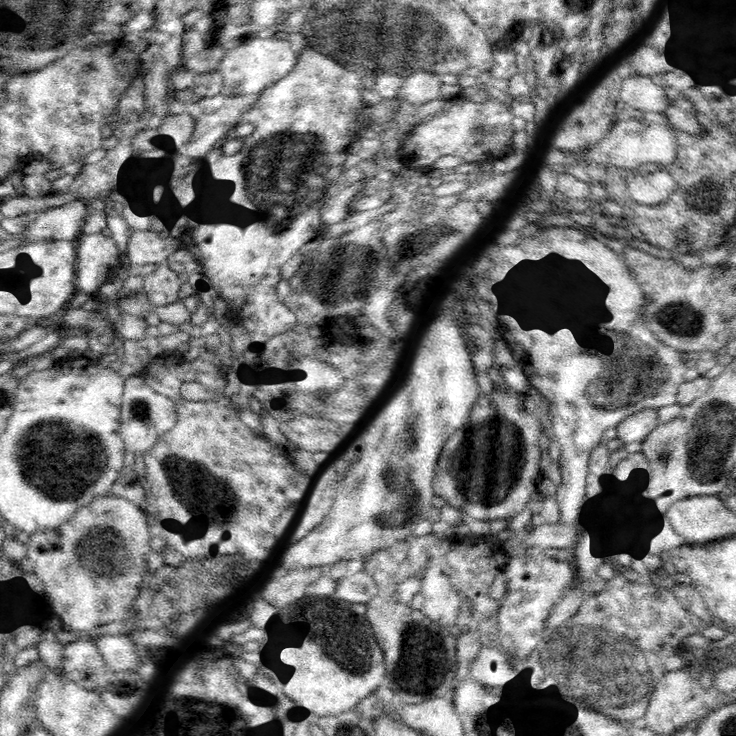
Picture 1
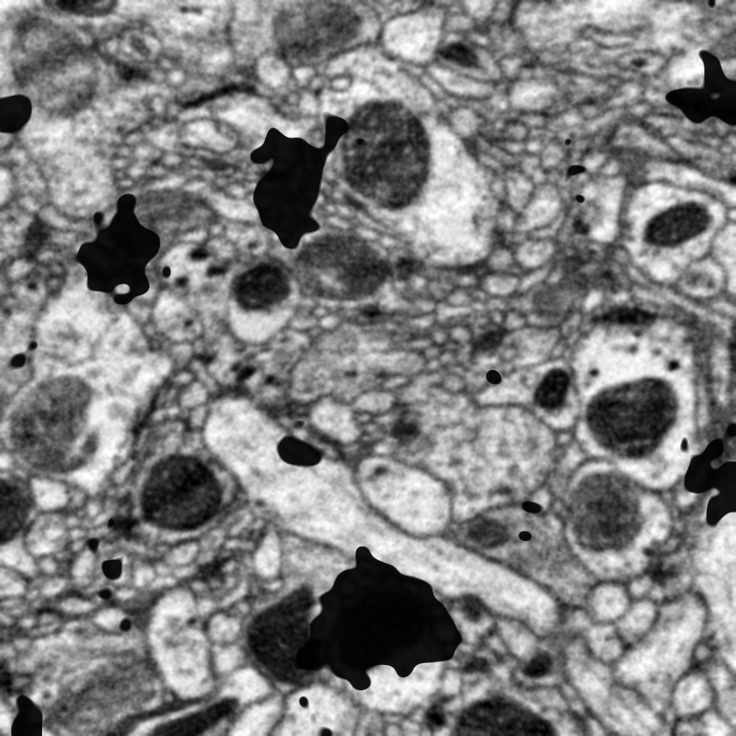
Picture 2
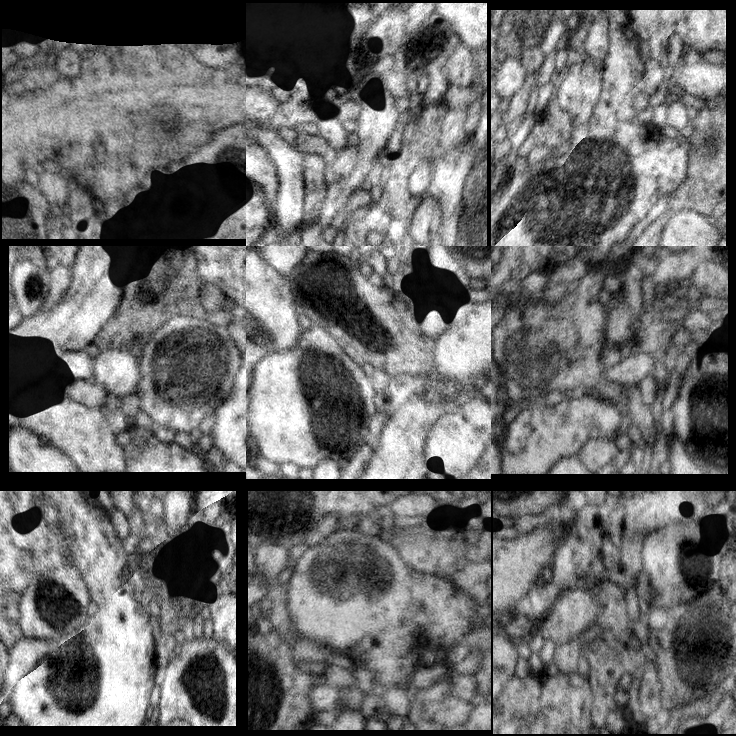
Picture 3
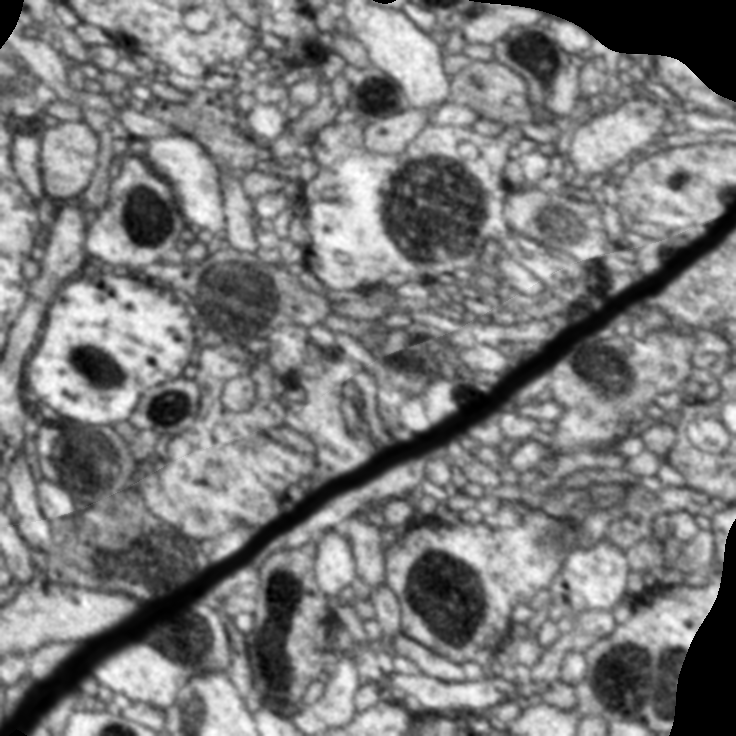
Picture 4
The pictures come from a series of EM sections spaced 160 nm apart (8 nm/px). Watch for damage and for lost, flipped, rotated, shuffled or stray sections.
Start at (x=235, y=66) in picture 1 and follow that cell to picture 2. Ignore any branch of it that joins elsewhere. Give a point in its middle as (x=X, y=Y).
(x=417, y=38)

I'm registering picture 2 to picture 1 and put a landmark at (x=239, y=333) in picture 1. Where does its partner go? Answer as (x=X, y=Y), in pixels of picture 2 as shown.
(x=450, y=319)

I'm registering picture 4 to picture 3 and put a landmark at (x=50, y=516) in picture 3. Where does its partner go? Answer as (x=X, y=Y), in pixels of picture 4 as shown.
(x=243, y=422)

